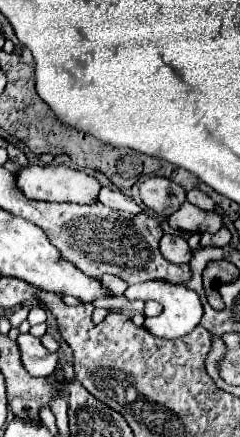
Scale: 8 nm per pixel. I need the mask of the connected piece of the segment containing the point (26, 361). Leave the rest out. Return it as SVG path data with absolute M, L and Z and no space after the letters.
M29 333L19 335L17 343L21 347L21 361L33 377L45 377L55 371L59 363L59 355L47 351L47 347L41 343L39 337L33 337Z

